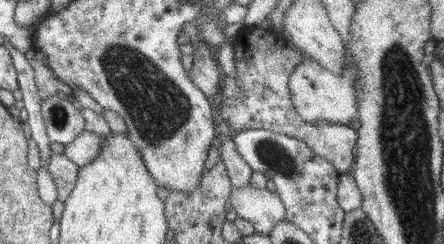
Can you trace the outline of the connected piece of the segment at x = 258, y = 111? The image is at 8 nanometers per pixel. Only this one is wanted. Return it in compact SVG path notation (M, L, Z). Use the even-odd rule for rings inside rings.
M245 25L232 39L237 75L223 75L221 79L219 114L232 133L253 128L298 137L318 156L324 157L341 173L352 171L357 147L357 130L349 125L330 124L318 121L310 124L294 108L288 81L296 66L302 62L302 55L291 46L284 34L274 29Z

